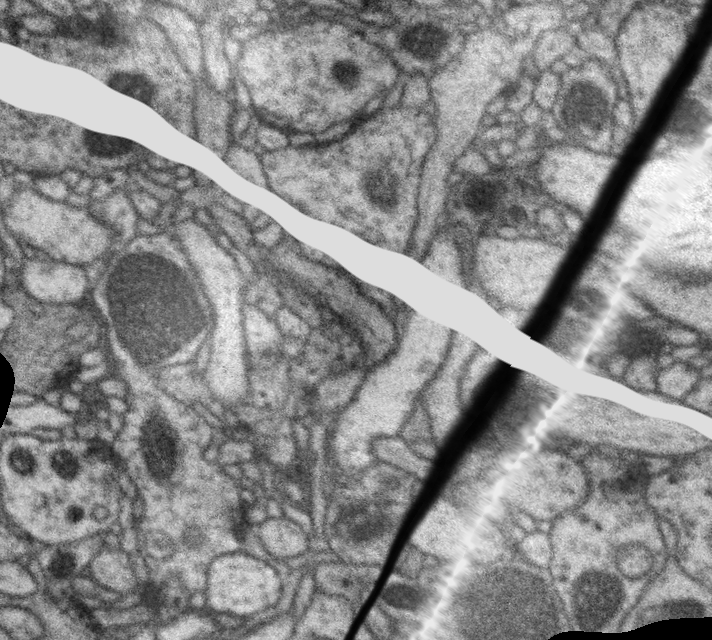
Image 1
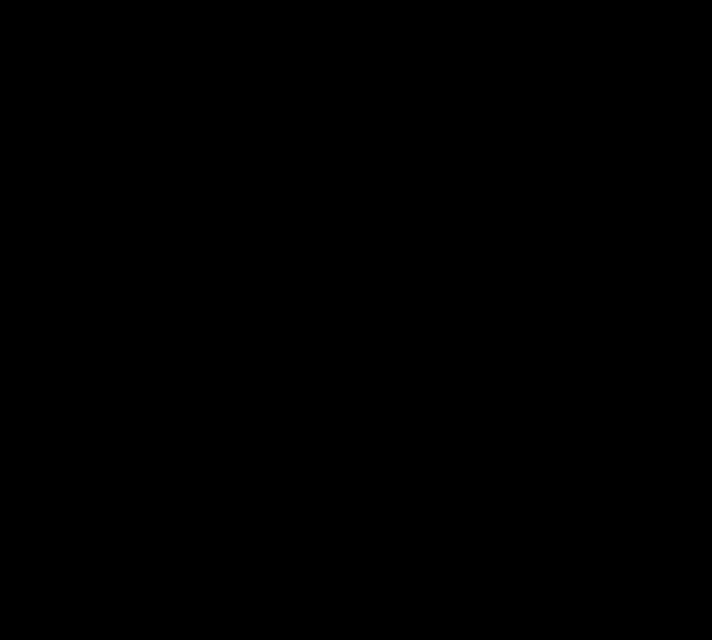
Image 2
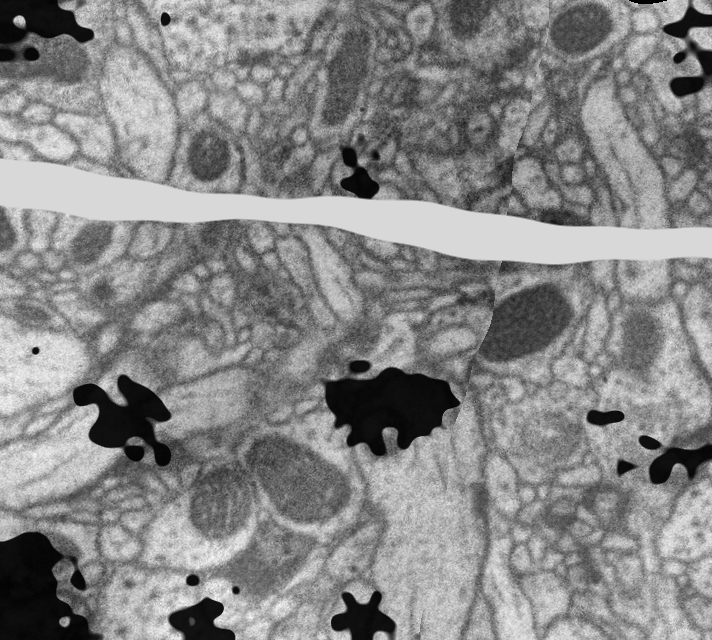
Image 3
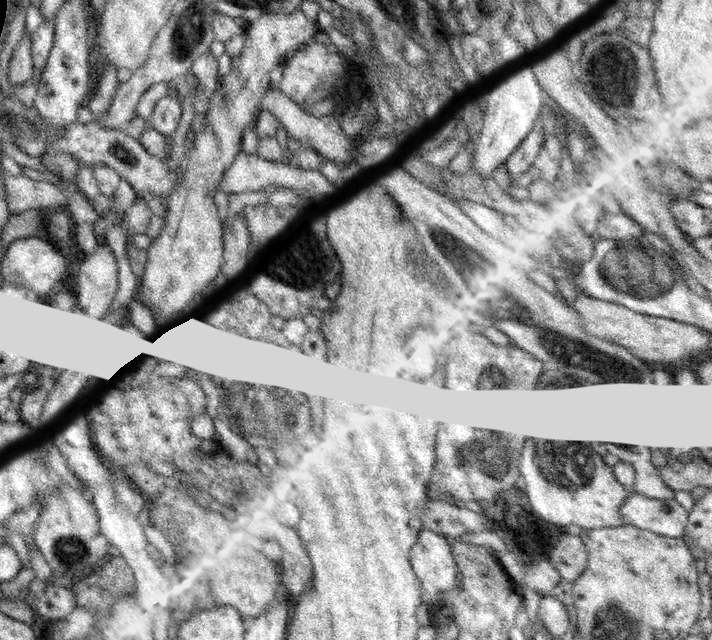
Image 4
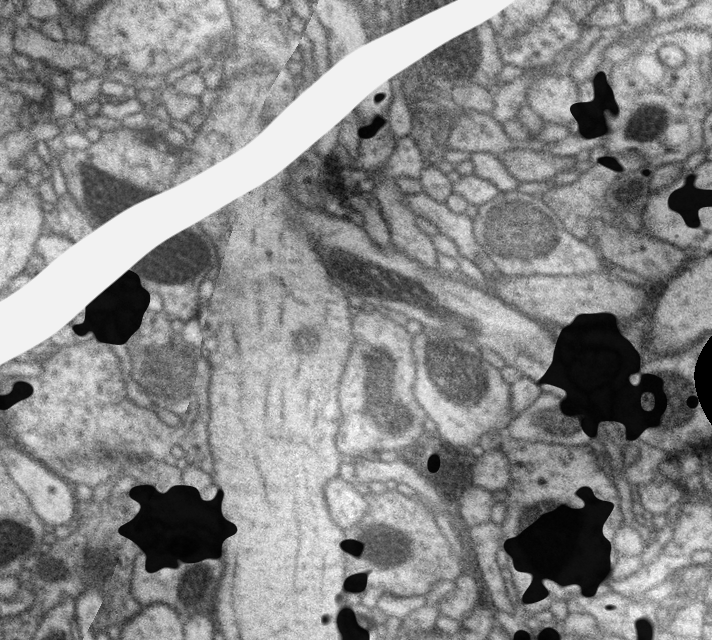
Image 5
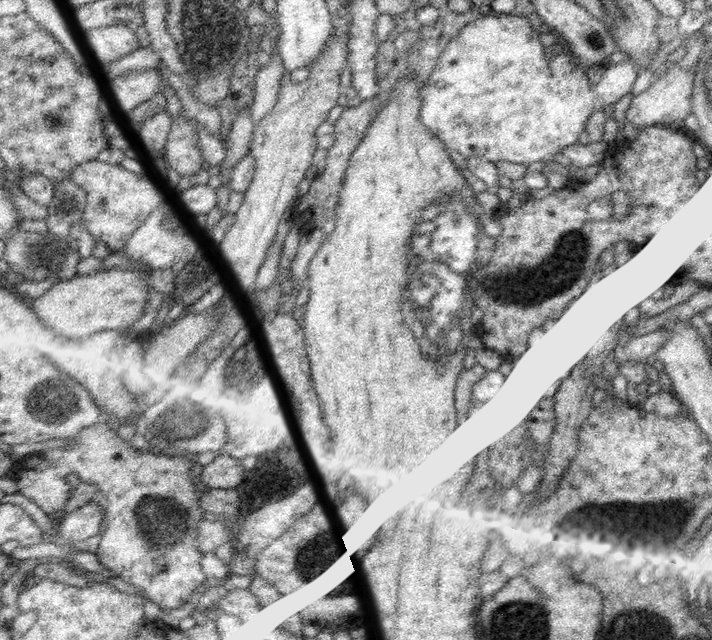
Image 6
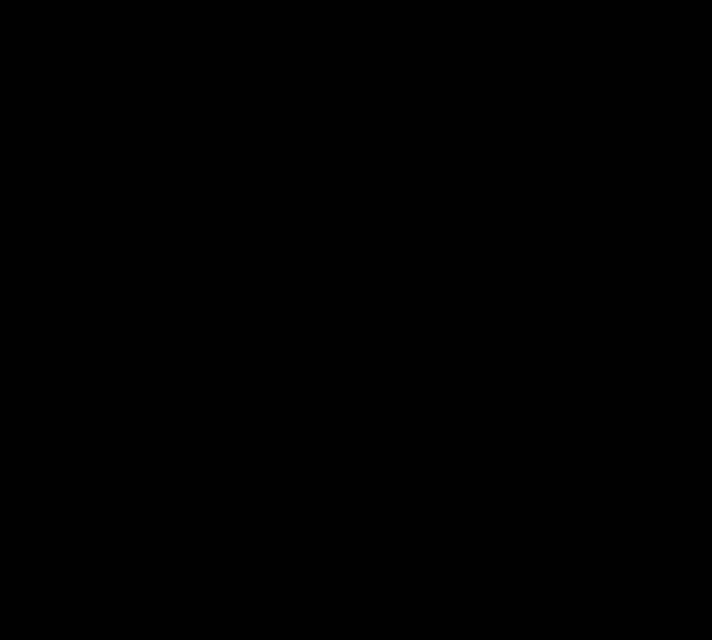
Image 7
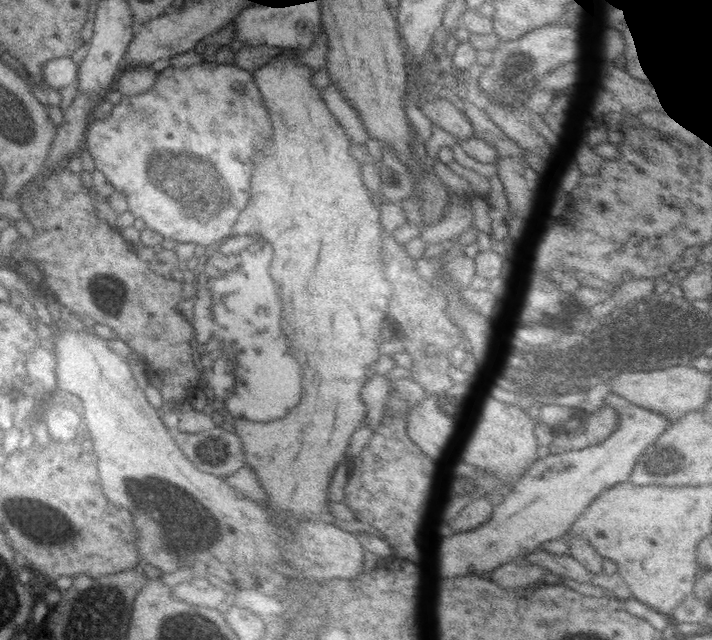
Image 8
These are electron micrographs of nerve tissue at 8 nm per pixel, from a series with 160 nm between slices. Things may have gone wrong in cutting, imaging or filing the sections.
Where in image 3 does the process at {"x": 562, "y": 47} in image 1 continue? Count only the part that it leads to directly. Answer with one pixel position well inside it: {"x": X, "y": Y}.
{"x": 228, "y": 109}

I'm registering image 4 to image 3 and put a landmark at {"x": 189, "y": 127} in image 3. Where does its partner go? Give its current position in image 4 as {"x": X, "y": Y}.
{"x": 629, "y": 68}

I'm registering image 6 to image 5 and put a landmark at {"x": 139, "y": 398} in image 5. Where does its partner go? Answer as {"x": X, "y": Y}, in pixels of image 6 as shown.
{"x": 568, "y": 464}

